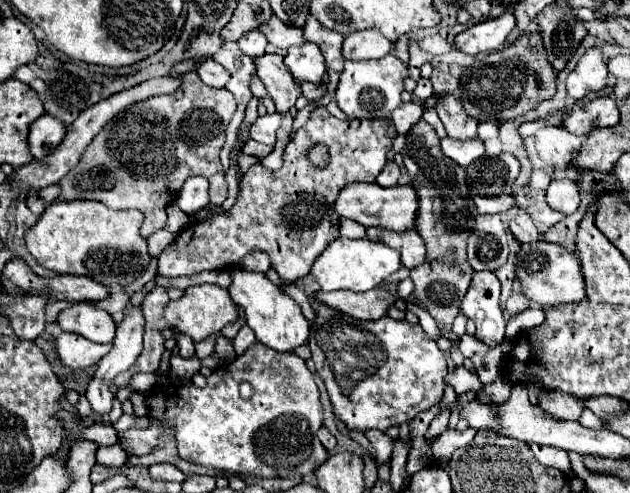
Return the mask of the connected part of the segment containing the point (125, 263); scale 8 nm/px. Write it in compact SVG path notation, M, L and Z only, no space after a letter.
M55 200L39 216L37 224L25 232L25 242L35 260L57 274L91 276L97 282L127 286L141 276L151 260L147 242L139 234L141 224L143 214L139 210L111 210L105 204L91 200Z

